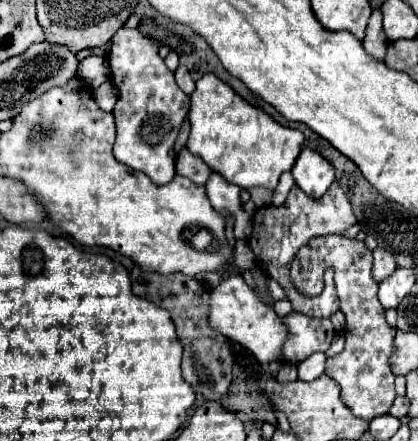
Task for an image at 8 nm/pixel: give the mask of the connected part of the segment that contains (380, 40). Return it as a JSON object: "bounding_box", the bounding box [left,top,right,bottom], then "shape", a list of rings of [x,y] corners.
{"bounding_box":[363,10,387,62],"shape":[[[379,10],[373,12],[371,18],[369,18],[369,26],[367,26],[367,32],[365,32],[365,38],[363,38],[363,48],[375,60],[379,60],[379,62],[385,60],[387,36],[383,34],[383,28],[381,28],[381,14],[379,14]]]}

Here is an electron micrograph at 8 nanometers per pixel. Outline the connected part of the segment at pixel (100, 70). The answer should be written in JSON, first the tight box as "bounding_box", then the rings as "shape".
{"bounding_box":[77,56,107,90],"shape":[[[87,56],[79,60],[77,66],[77,78],[81,78],[85,84],[89,84],[93,90],[99,88],[103,82],[107,82],[107,62],[99,56]]]}

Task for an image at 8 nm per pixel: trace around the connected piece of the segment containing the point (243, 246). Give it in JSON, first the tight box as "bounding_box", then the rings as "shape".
{"bounding_box":[235,241,256,270],"shape":[[[236,241],[235,265],[241,270],[251,270],[256,265],[255,255],[247,242]]]}

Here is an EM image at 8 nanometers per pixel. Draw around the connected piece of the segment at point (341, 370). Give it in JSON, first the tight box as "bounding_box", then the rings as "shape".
{"bounding_box":[325,248,395,420],"shape":[[[345,248],[339,250],[345,258],[331,260],[335,266],[335,286],[341,300],[341,312],[345,314],[345,348],[341,354],[327,358],[325,374],[341,386],[341,400],[363,420],[387,414],[395,400],[395,376],[389,368],[389,358],[395,350],[395,330],[385,322],[385,310],[377,300],[377,282],[371,274],[373,256],[369,248]]]}

